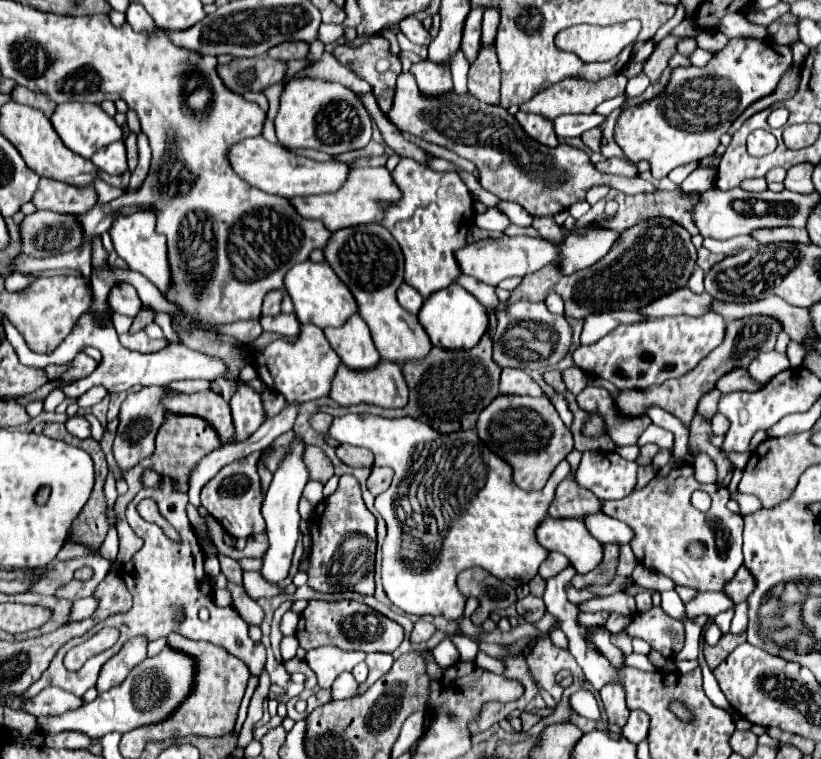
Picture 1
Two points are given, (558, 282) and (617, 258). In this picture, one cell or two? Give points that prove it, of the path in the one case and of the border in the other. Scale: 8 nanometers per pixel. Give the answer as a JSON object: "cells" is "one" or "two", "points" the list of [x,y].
{"cells":"one","points":[[592,283]]}

